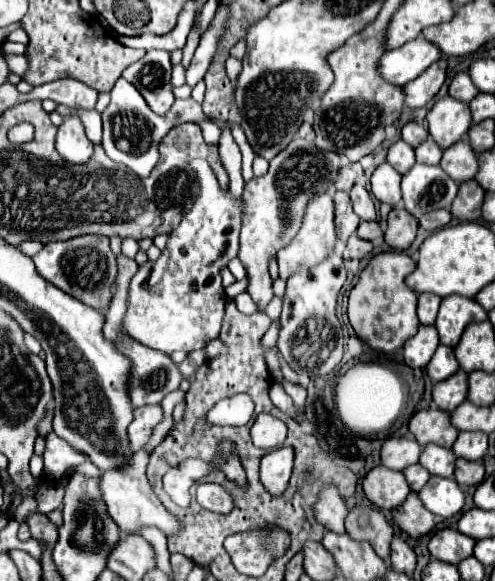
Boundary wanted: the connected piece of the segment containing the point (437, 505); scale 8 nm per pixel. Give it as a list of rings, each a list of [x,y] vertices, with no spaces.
[[[430,476],[418,496],[432,514],[442,518],[452,518],[464,506],[464,492],[454,478]]]

